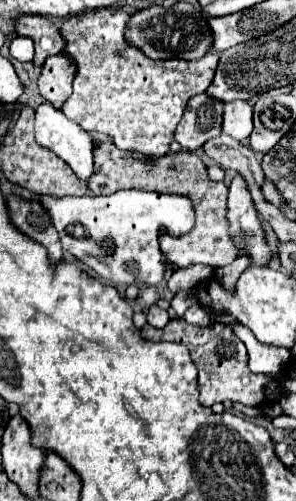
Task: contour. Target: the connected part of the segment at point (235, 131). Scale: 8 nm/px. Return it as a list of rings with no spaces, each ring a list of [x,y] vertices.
[[[237,100],[225,104],[223,110],[223,134],[245,142],[253,130],[253,106],[249,102]]]

